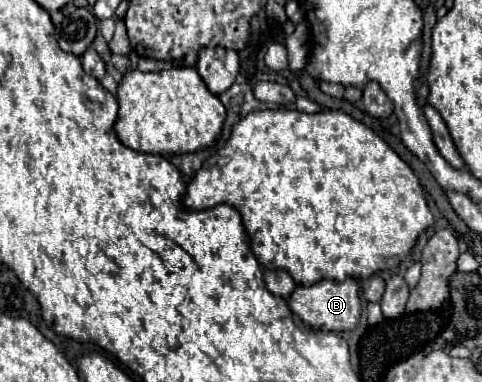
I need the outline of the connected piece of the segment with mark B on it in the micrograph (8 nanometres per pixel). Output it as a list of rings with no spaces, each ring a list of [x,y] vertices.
[[[346,278],[342,282],[336,280],[322,280],[312,286],[296,286],[292,296],[288,298],[290,310],[308,326],[330,330],[330,332],[346,332],[354,330],[360,318],[360,296],[358,296],[358,284],[354,278]]]

